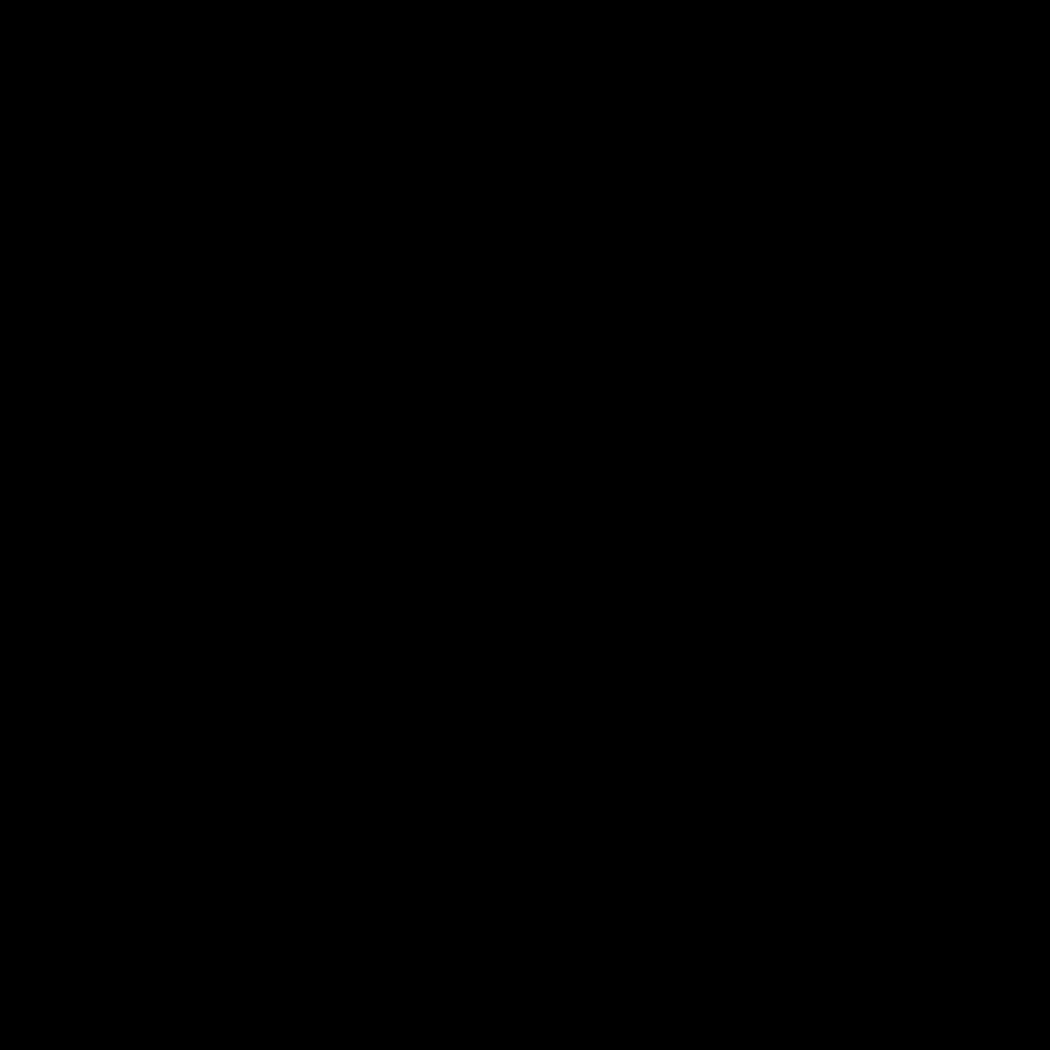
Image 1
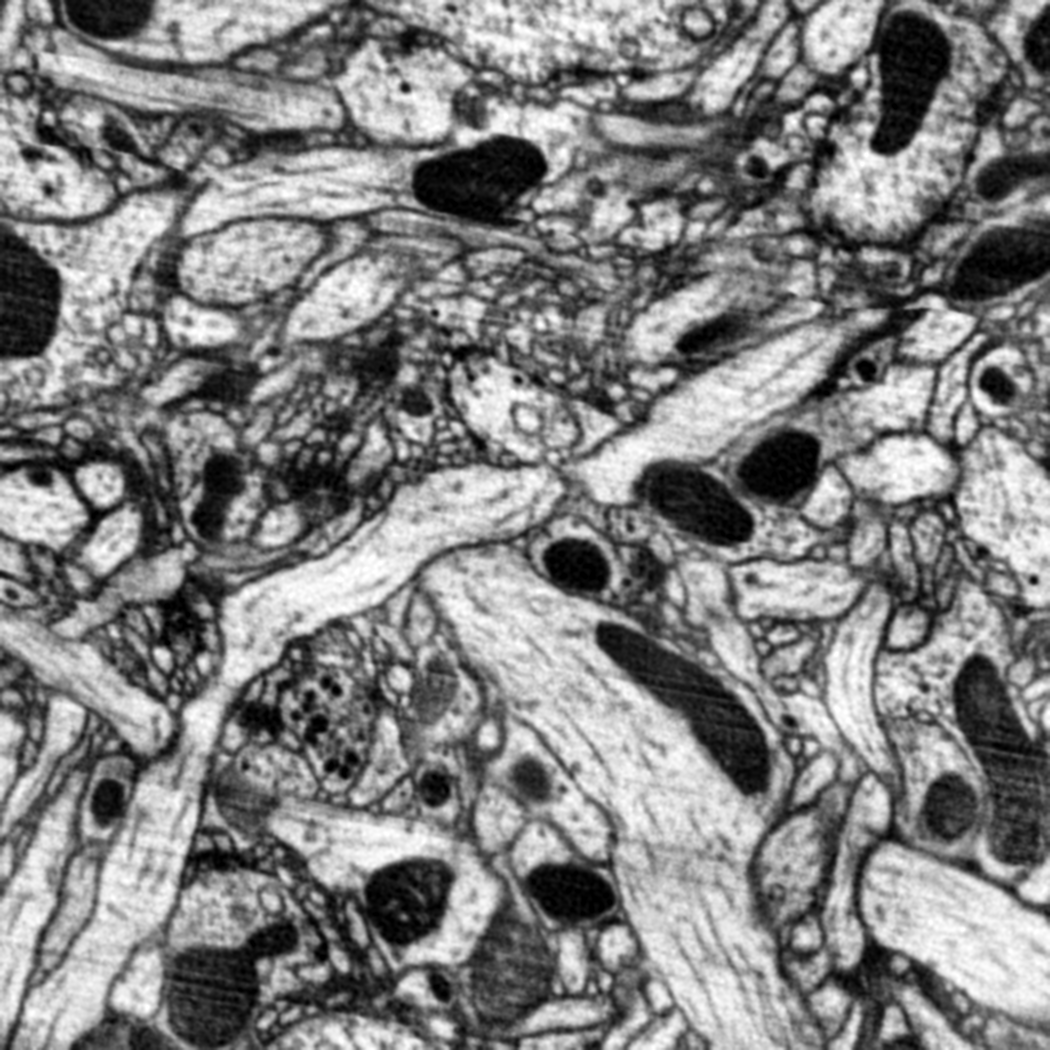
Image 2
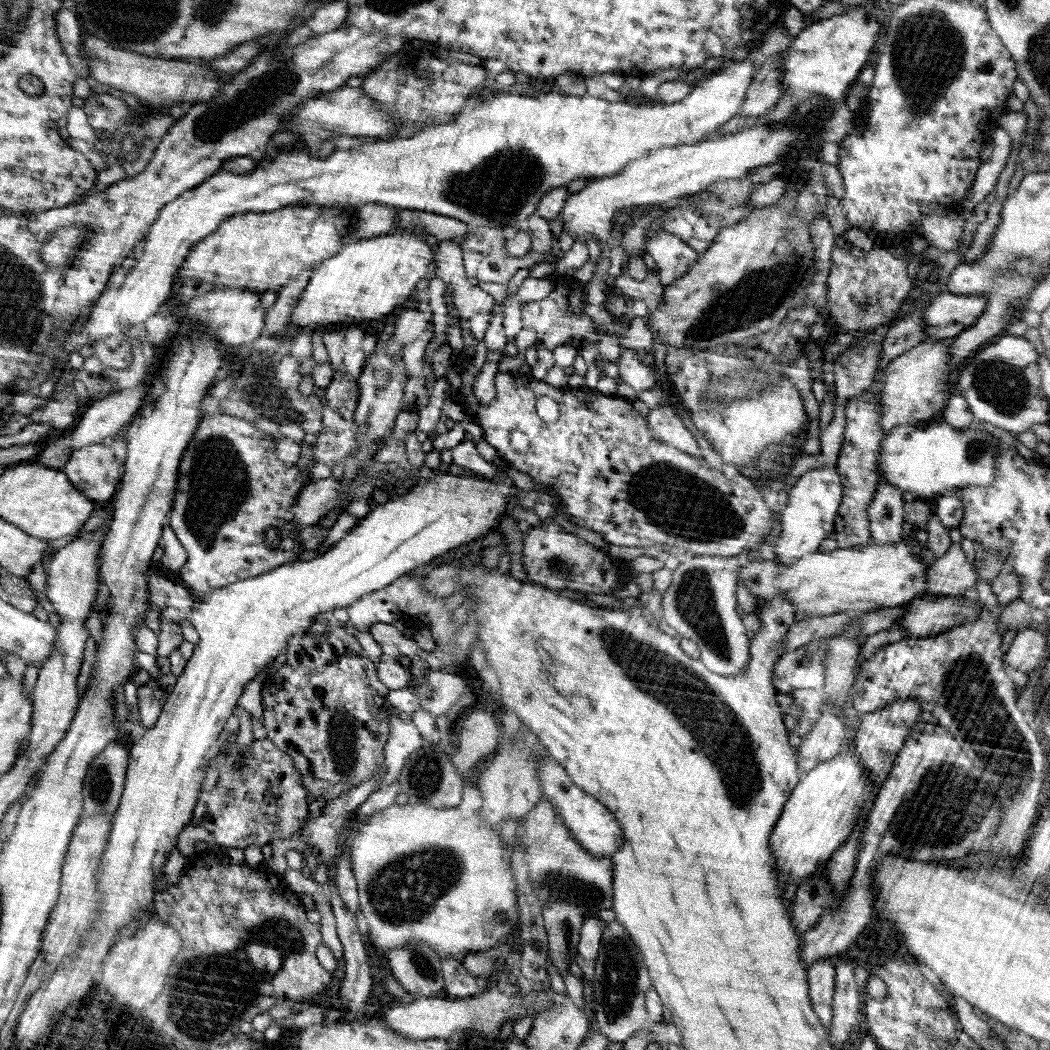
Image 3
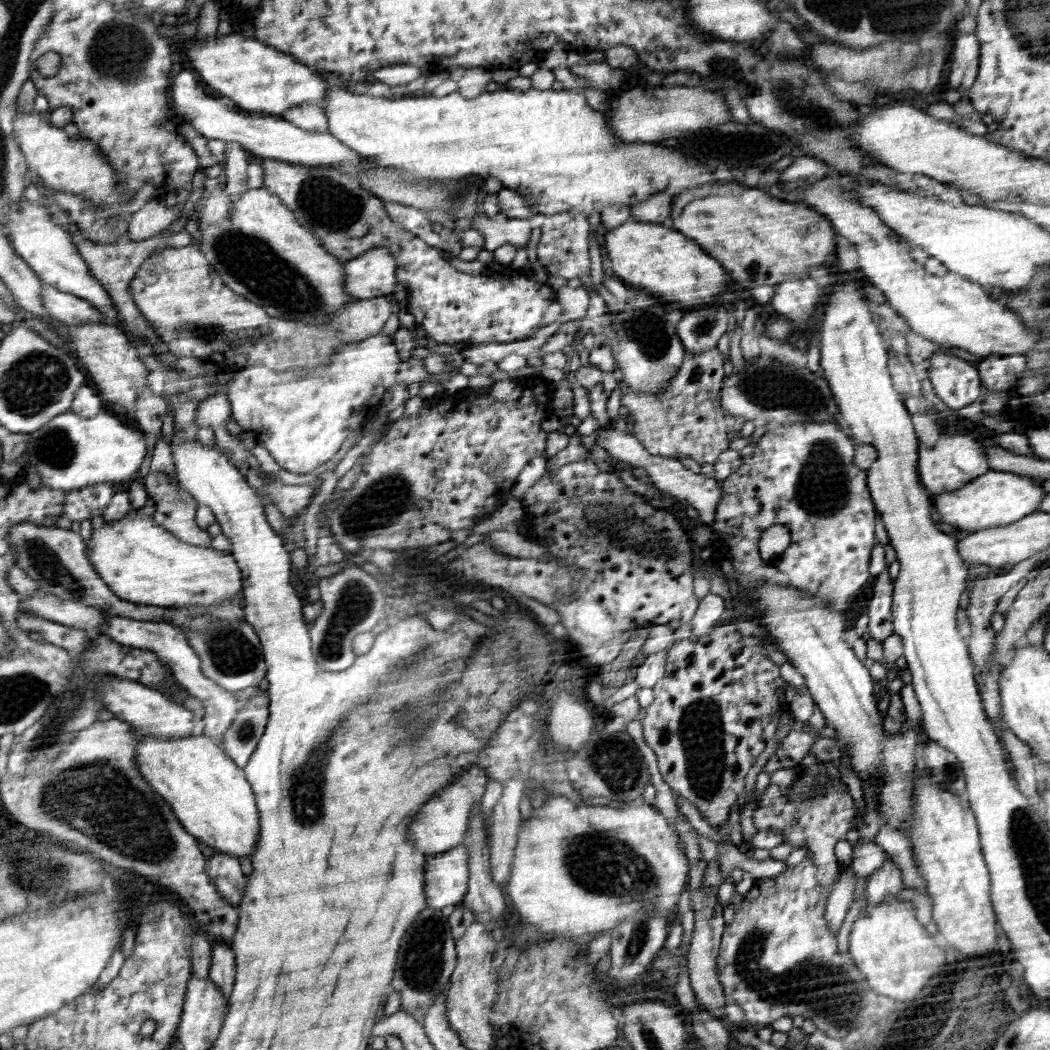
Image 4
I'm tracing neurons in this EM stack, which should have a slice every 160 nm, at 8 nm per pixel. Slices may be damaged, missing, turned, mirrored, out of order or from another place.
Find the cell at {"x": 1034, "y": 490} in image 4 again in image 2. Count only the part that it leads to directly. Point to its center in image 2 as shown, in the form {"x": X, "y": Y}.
{"x": 38, "y": 505}

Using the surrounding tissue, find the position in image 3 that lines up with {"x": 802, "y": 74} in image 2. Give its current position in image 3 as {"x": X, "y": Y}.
{"x": 813, "y": 76}

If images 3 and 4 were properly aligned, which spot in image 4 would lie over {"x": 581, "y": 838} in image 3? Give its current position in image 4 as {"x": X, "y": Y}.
{"x": 468, "y": 838}

